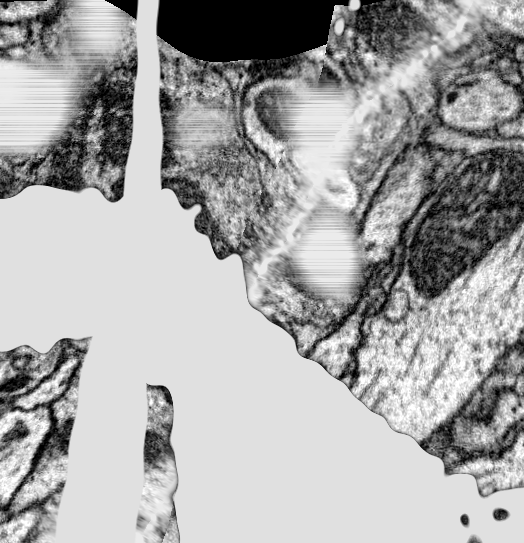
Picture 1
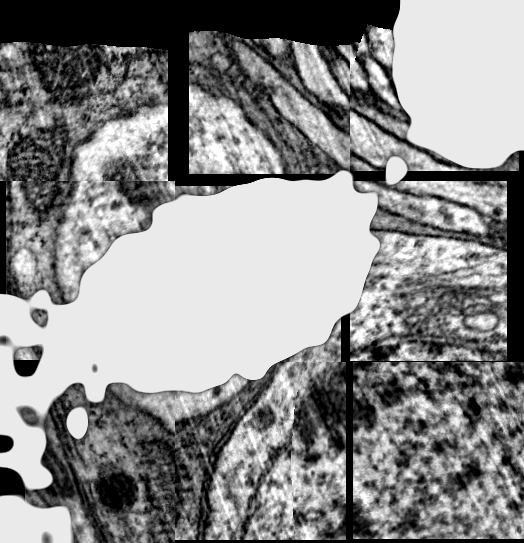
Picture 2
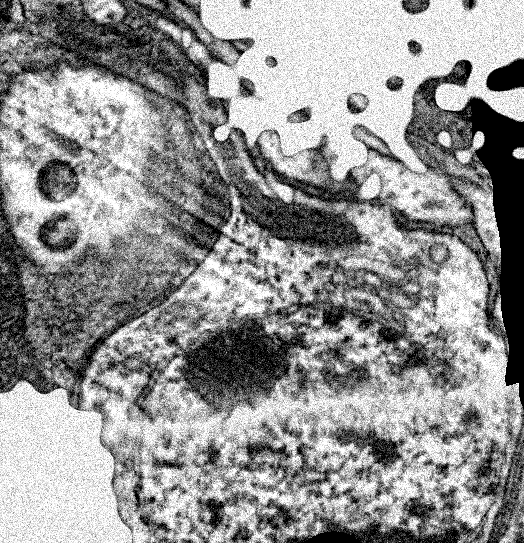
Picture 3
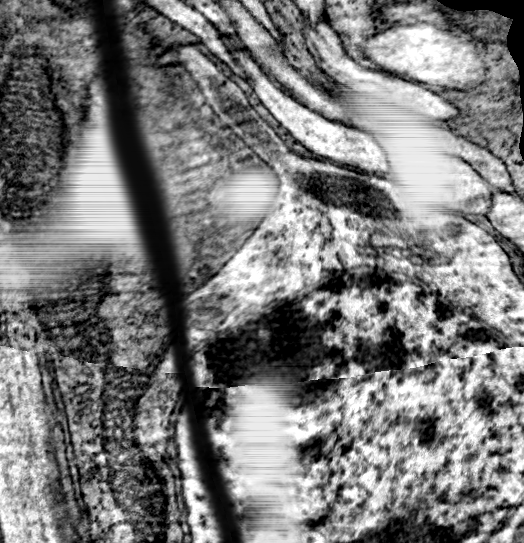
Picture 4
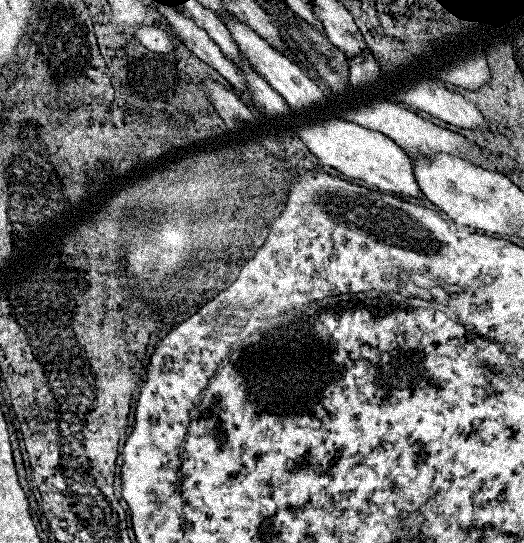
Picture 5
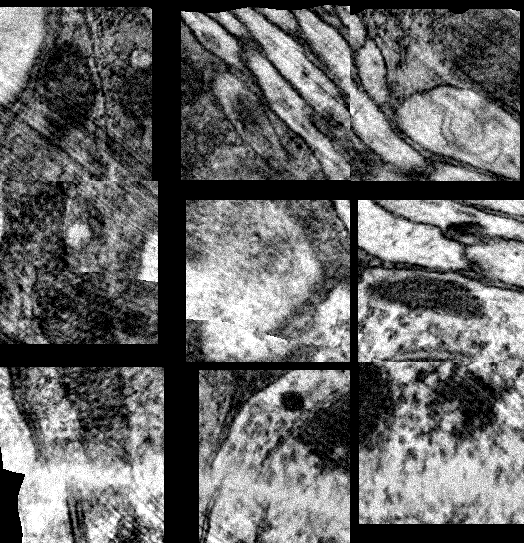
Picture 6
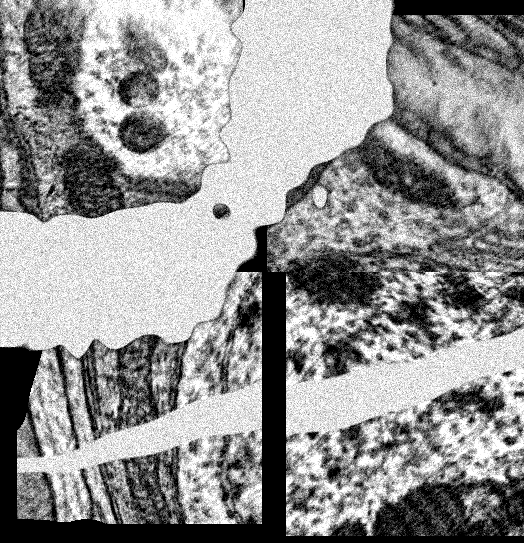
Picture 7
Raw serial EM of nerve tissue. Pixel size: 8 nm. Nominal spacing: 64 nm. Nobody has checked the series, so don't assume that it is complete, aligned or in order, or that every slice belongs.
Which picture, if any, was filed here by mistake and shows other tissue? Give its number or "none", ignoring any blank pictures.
1

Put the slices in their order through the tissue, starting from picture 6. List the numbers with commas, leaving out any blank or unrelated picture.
6, 5, 4, 3, 7, 2

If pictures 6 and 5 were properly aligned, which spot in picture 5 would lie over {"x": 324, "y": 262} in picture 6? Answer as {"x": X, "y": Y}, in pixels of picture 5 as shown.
{"x": 281, "y": 176}

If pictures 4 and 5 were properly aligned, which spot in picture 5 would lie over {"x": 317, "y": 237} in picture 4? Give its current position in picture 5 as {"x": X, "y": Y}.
{"x": 322, "y": 258}

